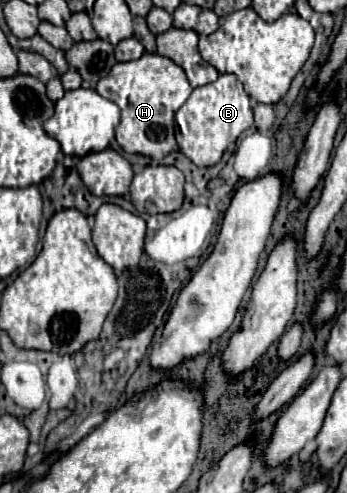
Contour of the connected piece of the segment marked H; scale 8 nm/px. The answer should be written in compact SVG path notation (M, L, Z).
M146 52L134 62L118 62L108 76L98 80L96 92L120 108L116 142L124 152L162 160L176 148L174 114L192 94L192 86L188 84L184 70L170 58Z

